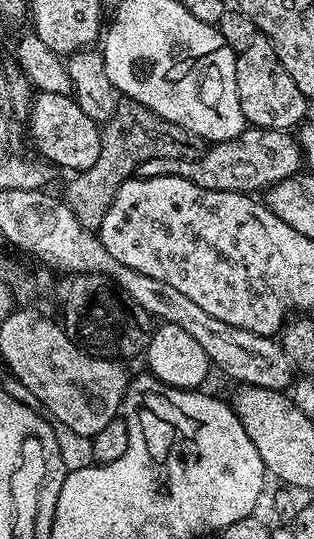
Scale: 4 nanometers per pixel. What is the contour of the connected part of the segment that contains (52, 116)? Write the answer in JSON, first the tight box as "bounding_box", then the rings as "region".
{"bounding_box":[27,92,102,173],"region":[[[38,92],[32,98],[27,120],[38,154],[50,164],[78,173],[92,168],[95,161],[102,158],[100,126],[81,111],[76,98],[70,94]]]}

